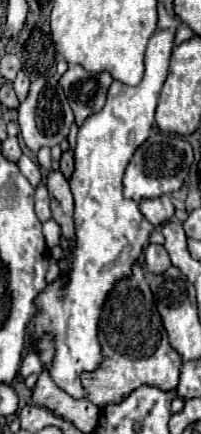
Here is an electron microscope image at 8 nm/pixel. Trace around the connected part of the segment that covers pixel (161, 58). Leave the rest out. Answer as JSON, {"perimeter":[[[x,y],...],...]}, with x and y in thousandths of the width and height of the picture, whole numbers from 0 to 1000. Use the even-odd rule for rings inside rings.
{"perimeter":[[[806,67],[776,71],[736,99],[726,113],[726,168],[706,177],[706,187],[667,200],[647,196],[607,196],[597,187],[567,187],[537,205],[537,228],[527,242],[448,265],[398,302],[388,302],[388,320],[378,320],[378,339],[368,339],[368,399],[348,408],[348,435],[368,449],[368,565],[348,565],[348,555],[328,546],[299,551],[299,569],[308,569],[308,592],[299,592],[299,638],[259,652],[229,657],[219,671],[189,675],[169,703],[179,703],[179,726],[159,730],[159,740],[139,744],[139,767],[149,767],[149,795],[169,800],[219,772],[249,772],[269,786],[269,827],[259,827],[259,846],[249,846],[249,864],[269,873],[269,882],[318,896],[338,910],[398,919],[428,915],[438,901],[408,887],[398,864],[418,855],[468,855],[498,846],[498,836],[517,832],[517,813],[488,786],[488,744],[507,730],[507,712],[517,698],[537,689],[537,680],[557,675],[557,666],[577,661],[587,647],[637,643],[657,634],[657,611],[687,601],[687,592],[716,583],[716,569],[736,565],[736,546],[766,532],[766,518],[736,514],[736,505],[697,491],[687,468],[657,459],[607,454],[607,403],[617,389],[647,371],[647,362],[667,357],[667,348],[687,343],[687,334],[706,334],[736,320],[736,306],[756,297],[766,283],[766,251],[786,237],[786,219],[796,205],[826,187],[836,173],[836,145],[846,145],[846,127],[866,113],[866,71],[856,67]],[[308,634],[338,634],[338,647],[308,647]]]}

